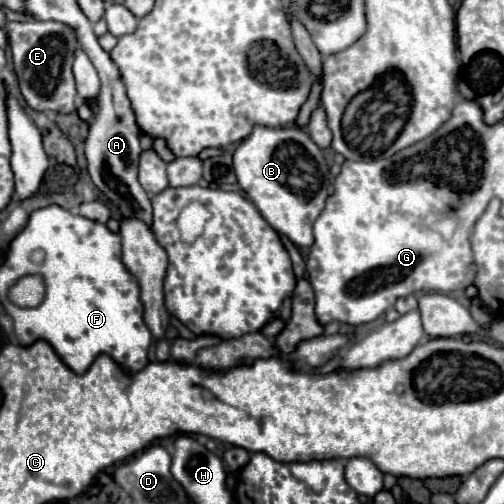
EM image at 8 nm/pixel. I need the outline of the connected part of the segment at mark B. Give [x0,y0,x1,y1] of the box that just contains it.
[234,126,328,246]

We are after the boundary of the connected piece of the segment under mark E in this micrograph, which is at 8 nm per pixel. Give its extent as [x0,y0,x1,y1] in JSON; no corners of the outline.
[4,20,76,114]

